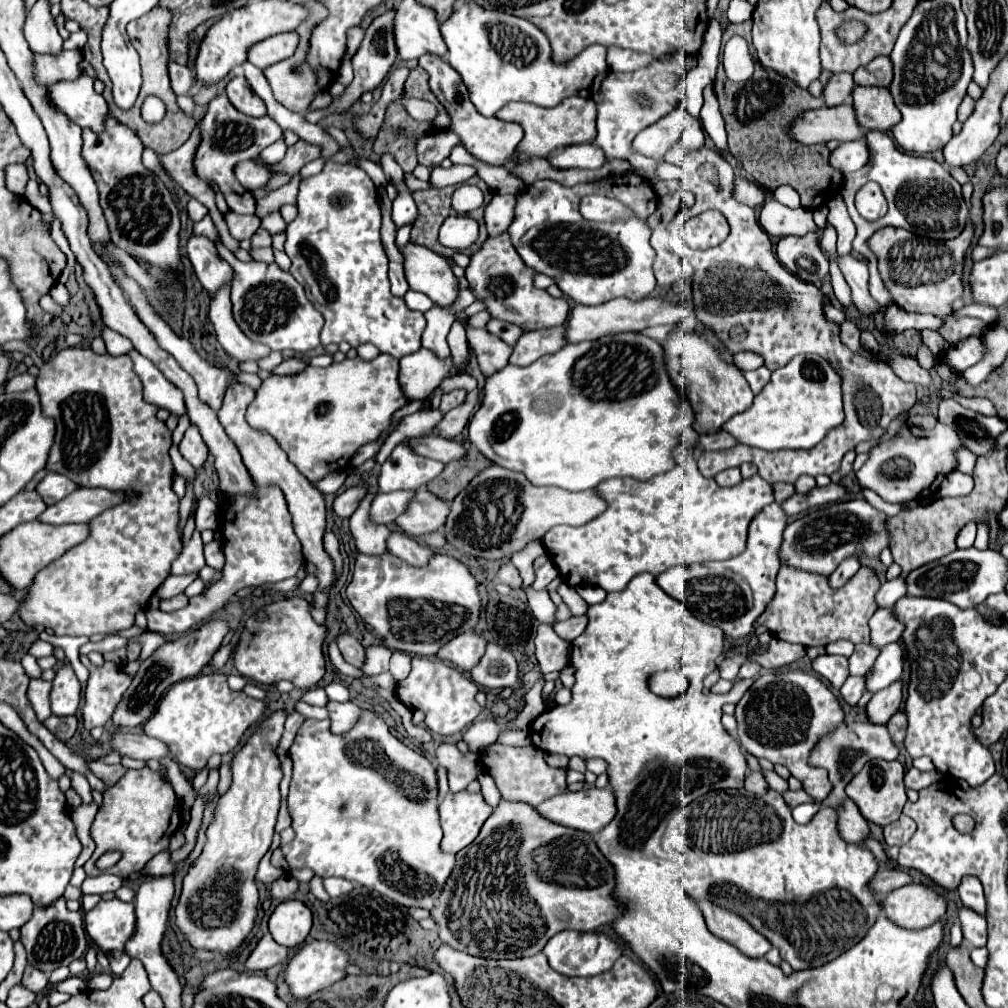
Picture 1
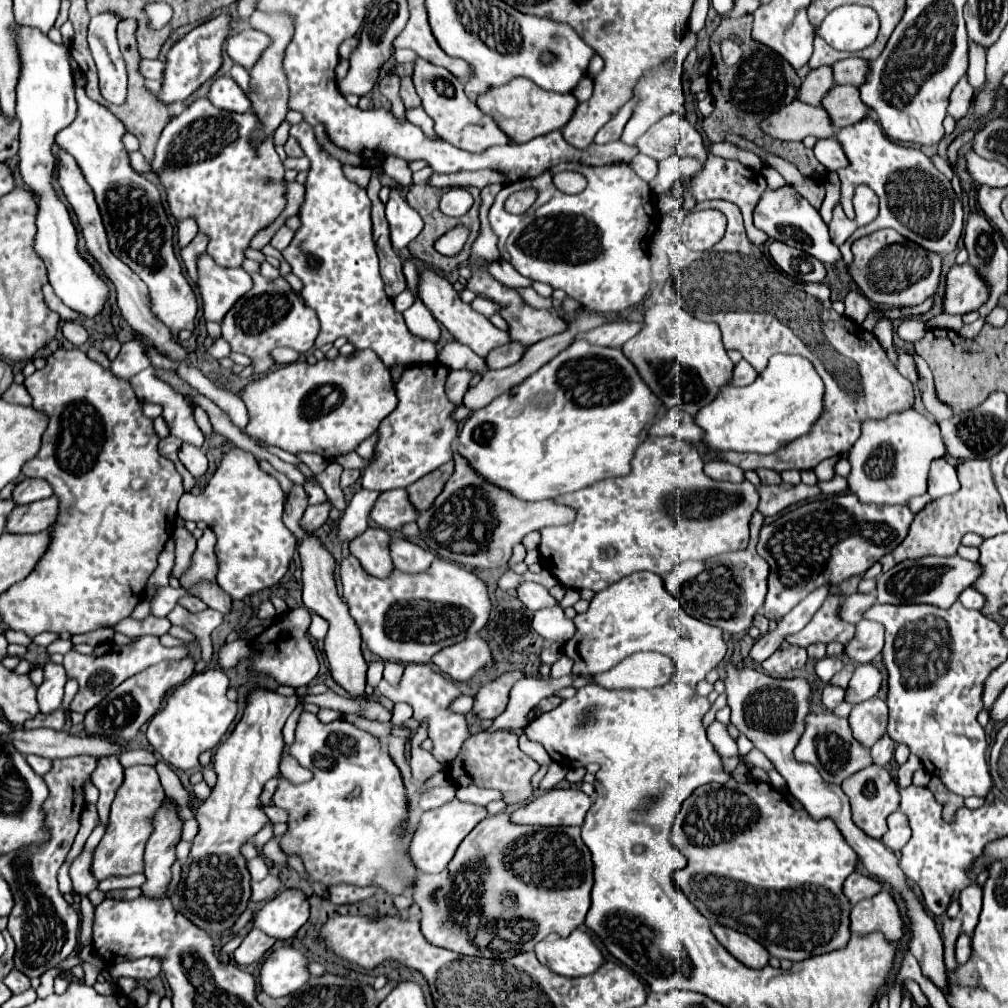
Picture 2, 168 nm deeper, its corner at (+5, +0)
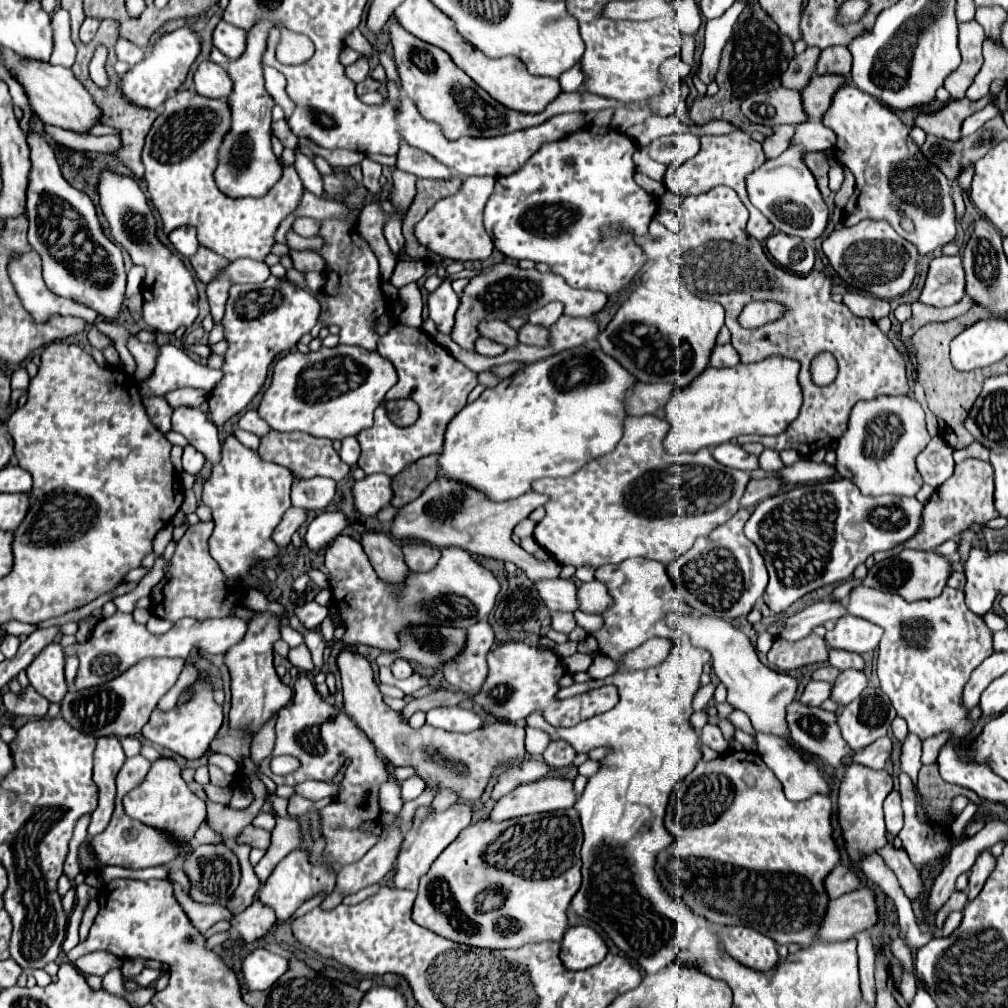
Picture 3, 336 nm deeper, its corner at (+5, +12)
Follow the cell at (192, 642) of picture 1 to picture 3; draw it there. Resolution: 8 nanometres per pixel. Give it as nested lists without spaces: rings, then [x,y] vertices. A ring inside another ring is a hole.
[[[148,657],[132,665],[128,671],[118,675],[116,679],[90,687],[84,691],[68,691],[62,699],[62,711],[60,715],[82,733],[90,733],[92,737],[130,737],[138,735],[140,729],[146,725],[152,709],[158,705],[158,701],[166,695],[166,691],[176,683],[180,671],[184,667],[184,659],[164,659],[164,657]]]

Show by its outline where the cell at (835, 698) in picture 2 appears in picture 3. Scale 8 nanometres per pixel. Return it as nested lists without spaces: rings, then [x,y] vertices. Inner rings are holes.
[[[810,681],[800,697],[800,701],[804,705],[814,705],[814,707],[820,707],[828,697],[830,697],[830,691],[832,691],[832,683],[826,683],[826,681]]]

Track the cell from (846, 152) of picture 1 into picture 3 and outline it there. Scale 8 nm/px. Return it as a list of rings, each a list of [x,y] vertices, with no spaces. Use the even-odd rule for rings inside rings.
[[[806,121],[796,125],[796,135],[792,137],[790,147],[778,157],[766,161],[746,179],[748,195],[752,205],[766,215],[766,219],[774,225],[776,231],[796,235],[806,241],[814,241],[824,235],[826,225],[830,221],[828,207],[818,191],[816,180],[811,171],[802,163],[802,155],[808,151],[822,151],[836,145],[834,131],[828,129],[820,121]]]

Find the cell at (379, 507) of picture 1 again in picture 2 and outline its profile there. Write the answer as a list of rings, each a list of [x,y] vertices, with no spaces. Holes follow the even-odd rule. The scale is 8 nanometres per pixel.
[[[360,489],[352,497],[350,505],[346,507],[346,511],[342,513],[342,517],[338,521],[338,531],[334,533],[334,537],[338,541],[352,541],[360,533],[364,533],[366,527],[368,527],[370,509],[372,509],[372,505],[374,505],[376,499],[378,499],[378,491]]]

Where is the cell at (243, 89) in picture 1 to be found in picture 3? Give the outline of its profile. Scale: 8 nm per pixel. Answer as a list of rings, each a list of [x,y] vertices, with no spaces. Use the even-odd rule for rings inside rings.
[[[204,61],[194,75],[196,91],[210,99],[226,99],[232,91],[232,79],[220,65]]]

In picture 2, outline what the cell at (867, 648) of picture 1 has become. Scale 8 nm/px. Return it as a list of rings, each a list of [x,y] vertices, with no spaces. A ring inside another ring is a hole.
[[[846,663],[844,671],[836,673],[836,675],[834,675],[832,679],[830,679],[830,685],[838,685],[838,687],[846,687],[846,685],[848,685],[848,681],[850,681],[850,677],[852,677],[852,673],[854,673],[854,665],[852,665],[852,663]]]

